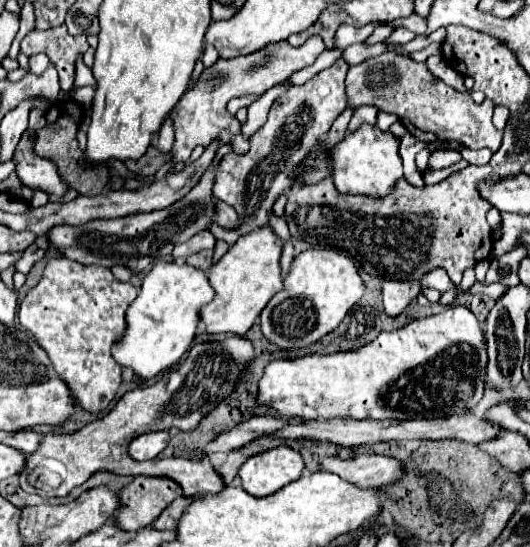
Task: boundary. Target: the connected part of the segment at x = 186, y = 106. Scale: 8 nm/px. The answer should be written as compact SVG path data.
M311 36L303 46L291 46L287 40L267 44L265 48L251 52L247 56L237 56L231 60L219 58L211 68L205 68L197 84L191 84L181 96L179 104L171 110L171 118L175 122L175 142L172 146L173 158L166 162L155 174L156 180L166 178L171 166L177 162L187 162L195 146L207 146L213 138L221 138L227 144L235 134L239 134L241 124L235 116L231 116L225 106L231 98L247 96L247 94L263 94L271 86L291 78L301 68L315 62L315 58L325 50L321 36Z

